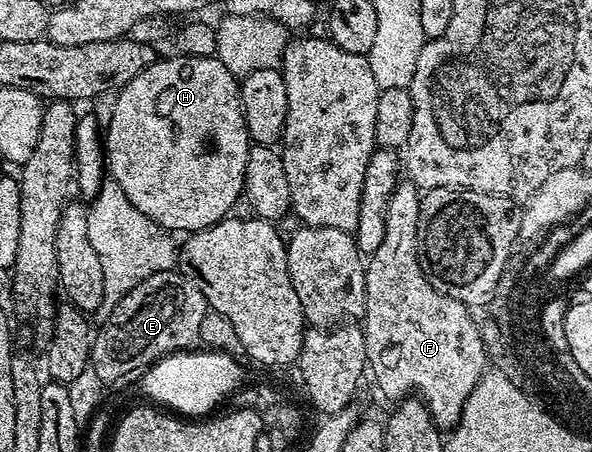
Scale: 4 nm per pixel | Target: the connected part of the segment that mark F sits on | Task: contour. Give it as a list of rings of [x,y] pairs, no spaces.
[[[408,181],[398,182],[389,206],[387,233],[383,237],[383,245],[379,245],[379,249],[375,249],[375,253],[368,256],[365,269],[367,297],[363,316],[363,330],[367,345],[365,362],[371,379],[373,375],[378,389],[387,398],[402,401],[416,393],[428,407],[438,427],[452,429],[461,420],[461,414],[475,385],[482,375],[486,374],[486,349],[482,328],[473,320],[474,312],[454,297],[440,292],[425,275],[422,256],[419,254],[422,196],[422,192],[415,184]]]

